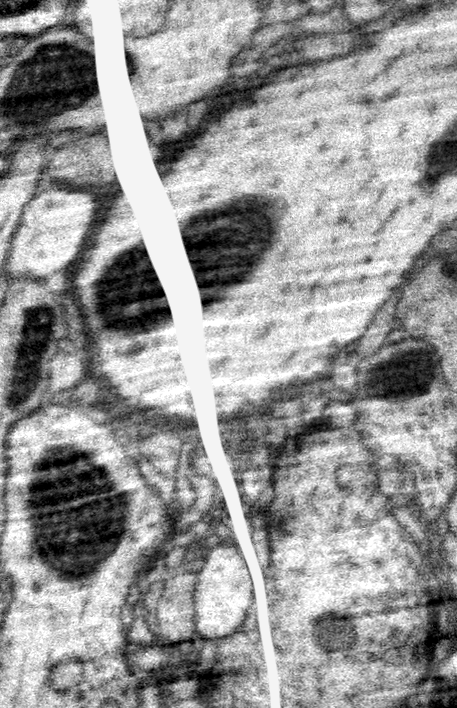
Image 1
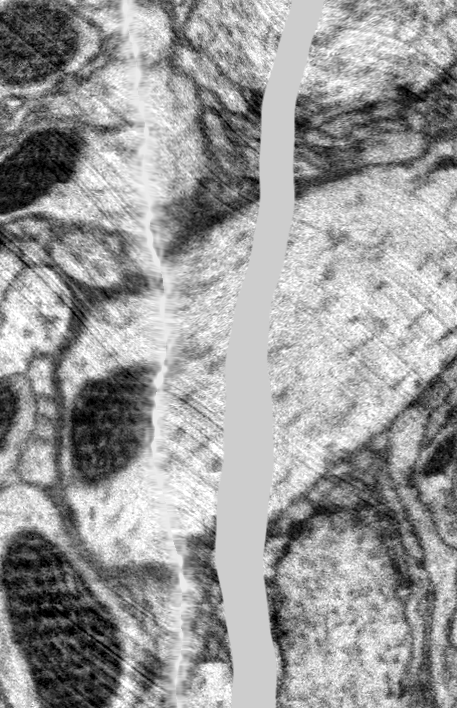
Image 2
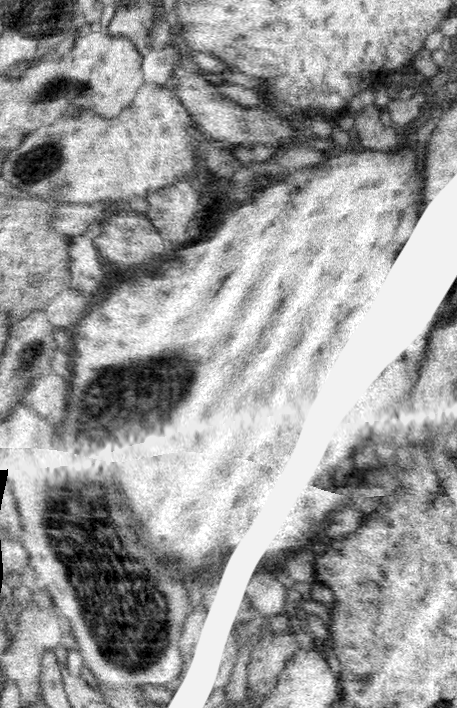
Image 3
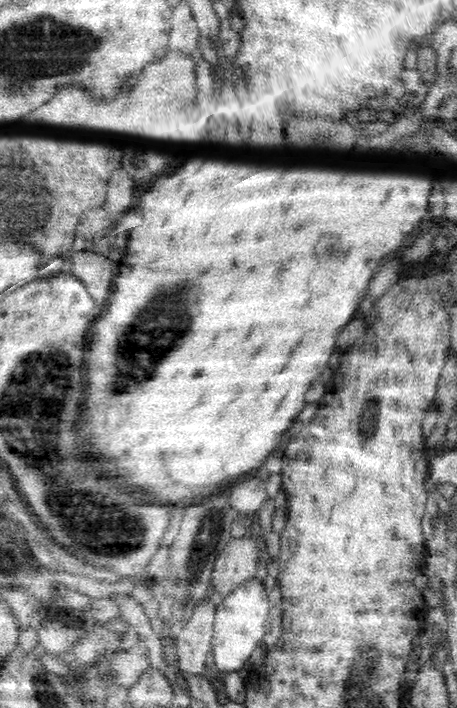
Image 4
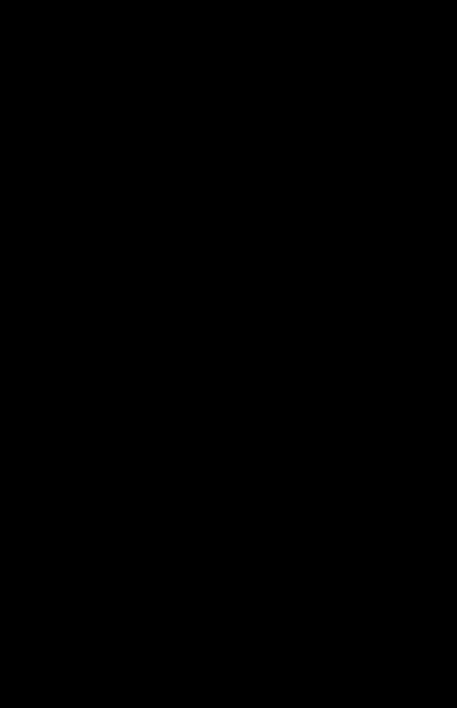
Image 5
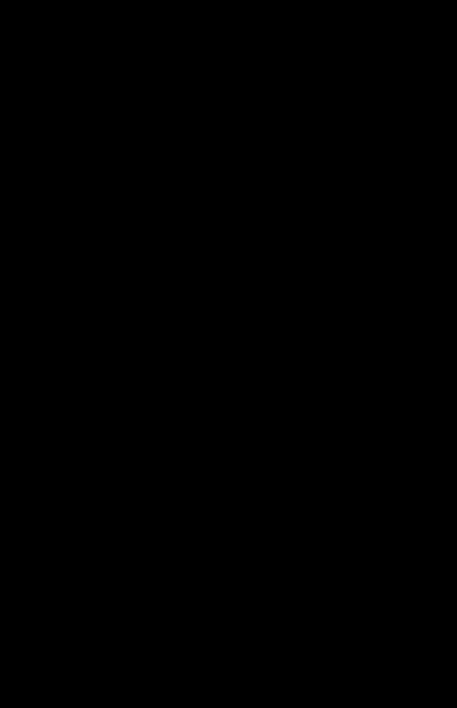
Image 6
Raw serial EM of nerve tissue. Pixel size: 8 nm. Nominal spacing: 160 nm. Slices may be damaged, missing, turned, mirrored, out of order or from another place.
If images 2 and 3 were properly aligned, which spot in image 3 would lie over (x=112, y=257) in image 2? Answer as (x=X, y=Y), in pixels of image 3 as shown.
(x=143, y=217)

